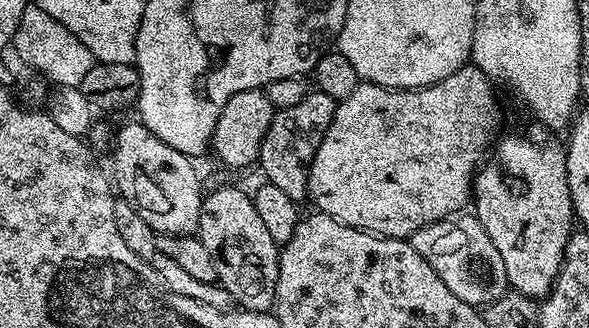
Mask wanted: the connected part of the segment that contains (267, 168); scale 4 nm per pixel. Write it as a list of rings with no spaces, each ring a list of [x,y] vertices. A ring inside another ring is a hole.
[[[309,91],[302,103],[273,112],[270,131],[266,131],[266,139],[262,139],[258,165],[264,168],[266,181],[297,203],[308,197],[308,168],[330,127],[337,104],[330,95]]]

